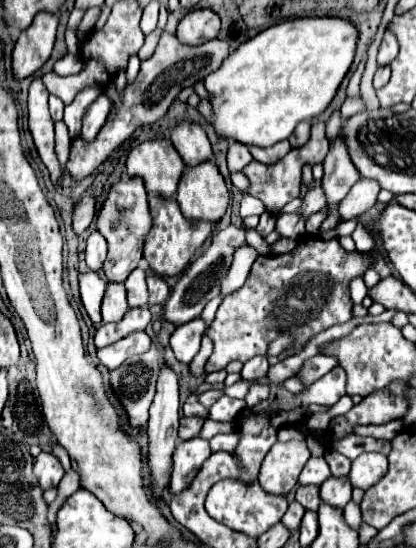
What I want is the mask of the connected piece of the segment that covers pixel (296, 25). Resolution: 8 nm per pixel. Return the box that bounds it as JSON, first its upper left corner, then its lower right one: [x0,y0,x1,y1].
[204,17,358,147]

